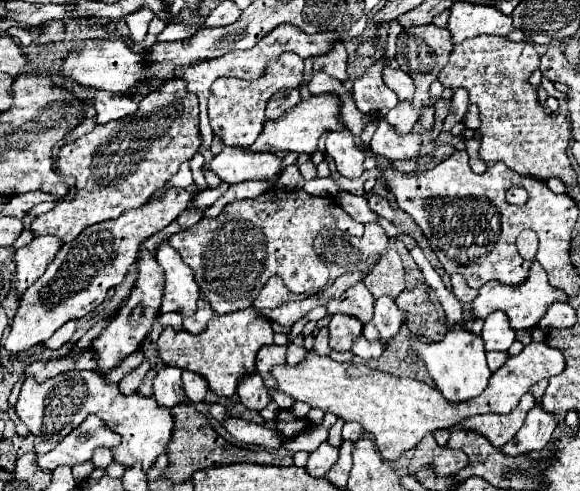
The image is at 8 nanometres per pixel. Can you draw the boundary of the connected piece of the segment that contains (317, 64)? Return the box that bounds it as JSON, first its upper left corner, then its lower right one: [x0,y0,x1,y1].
[313,43,349,83]

